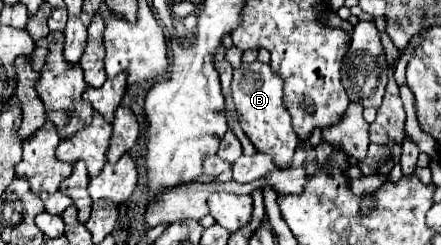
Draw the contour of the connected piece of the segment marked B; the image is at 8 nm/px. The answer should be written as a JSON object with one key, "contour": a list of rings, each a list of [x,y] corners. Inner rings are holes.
{"contour":[[[258,60],[242,64],[240,68],[234,70],[232,76],[232,96],[238,112],[238,122],[246,132],[246,136],[256,146],[256,150],[270,154],[276,166],[286,168],[300,140],[298,136],[294,136],[290,114],[282,104],[282,78],[268,64],[262,64]]]}

